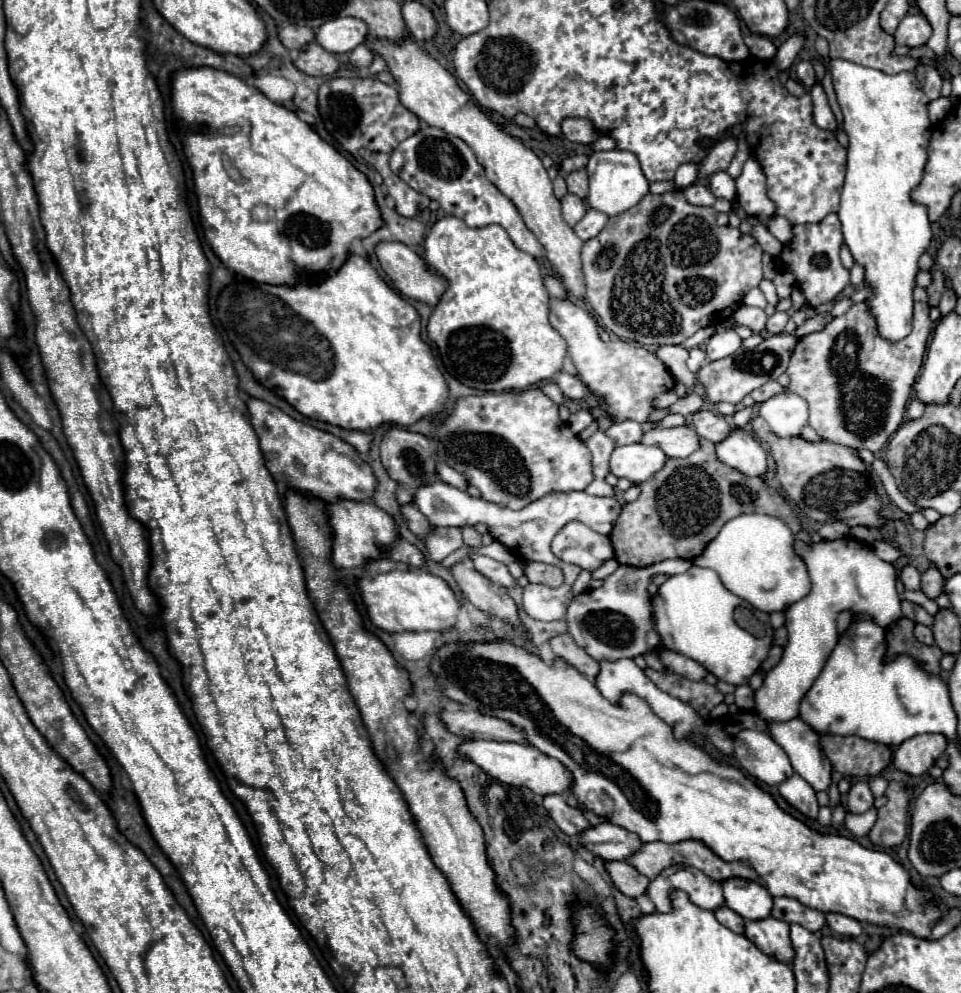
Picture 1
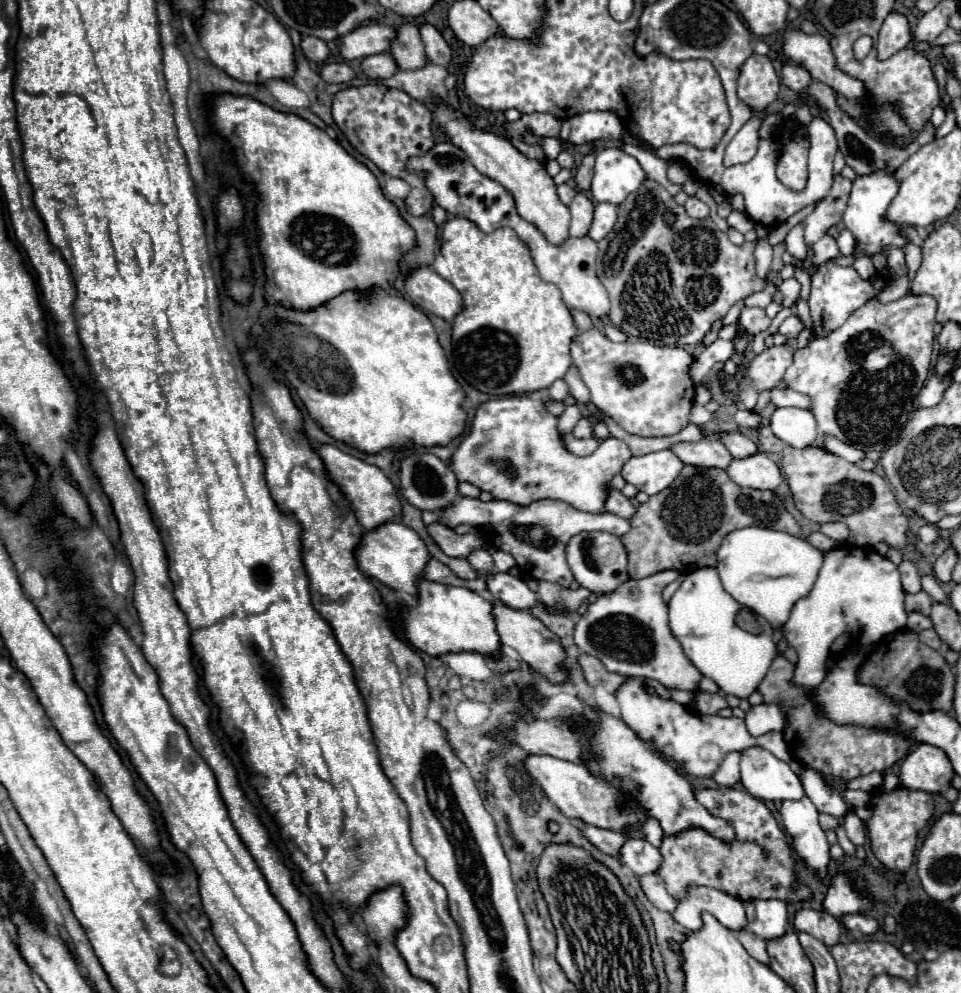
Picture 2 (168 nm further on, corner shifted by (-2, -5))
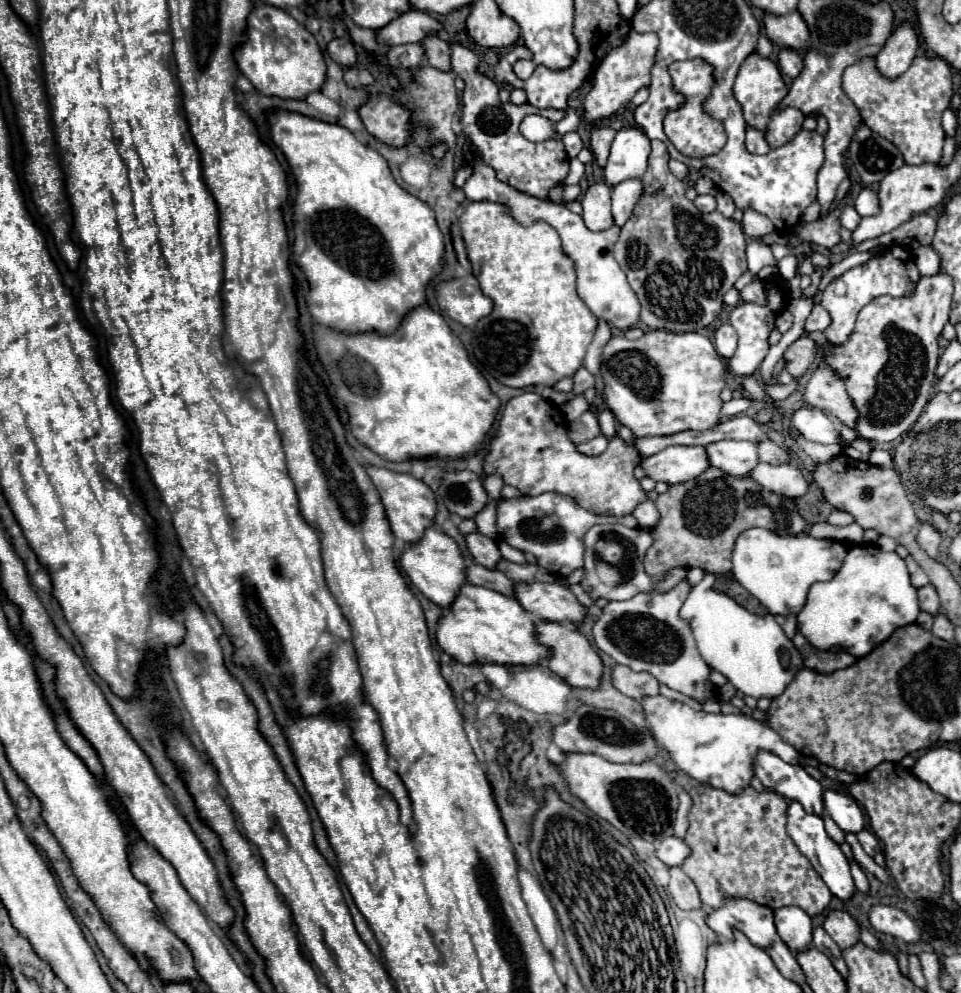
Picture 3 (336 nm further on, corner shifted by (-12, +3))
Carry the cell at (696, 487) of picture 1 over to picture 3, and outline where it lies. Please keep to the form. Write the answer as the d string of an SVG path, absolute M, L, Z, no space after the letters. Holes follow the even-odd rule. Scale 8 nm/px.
M708 468L696 480L670 486L668 492L656 498L656 508L662 518L650 530L654 546L648 550L644 560L648 576L660 580L668 570L678 566L702 568L718 576L718 592L726 592L748 610L756 608L758 616L768 614L768 610L734 580L732 550L736 538L750 528L766 528L780 536L800 534L806 522L798 514L792 498L768 492L752 478L734 478L718 468Z

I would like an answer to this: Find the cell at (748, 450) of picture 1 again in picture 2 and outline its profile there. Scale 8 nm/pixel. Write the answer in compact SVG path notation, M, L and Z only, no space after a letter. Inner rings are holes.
M756 452L744 460L734 458L732 464L726 468L726 472L736 484L744 488L776 490L782 482L780 468L764 452Z

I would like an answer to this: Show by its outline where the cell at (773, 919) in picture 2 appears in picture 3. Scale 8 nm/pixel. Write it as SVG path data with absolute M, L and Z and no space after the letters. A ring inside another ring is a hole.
M786 906L776 910L774 918L778 936L792 952L802 952L812 946L812 920L804 910Z

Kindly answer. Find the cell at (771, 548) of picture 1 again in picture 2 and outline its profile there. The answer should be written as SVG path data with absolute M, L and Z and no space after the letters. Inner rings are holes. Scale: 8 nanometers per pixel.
M762 526L730 532L720 544L716 558L724 590L736 602L766 618L774 628L782 628L796 600L808 596L822 566L822 552L808 540Z

